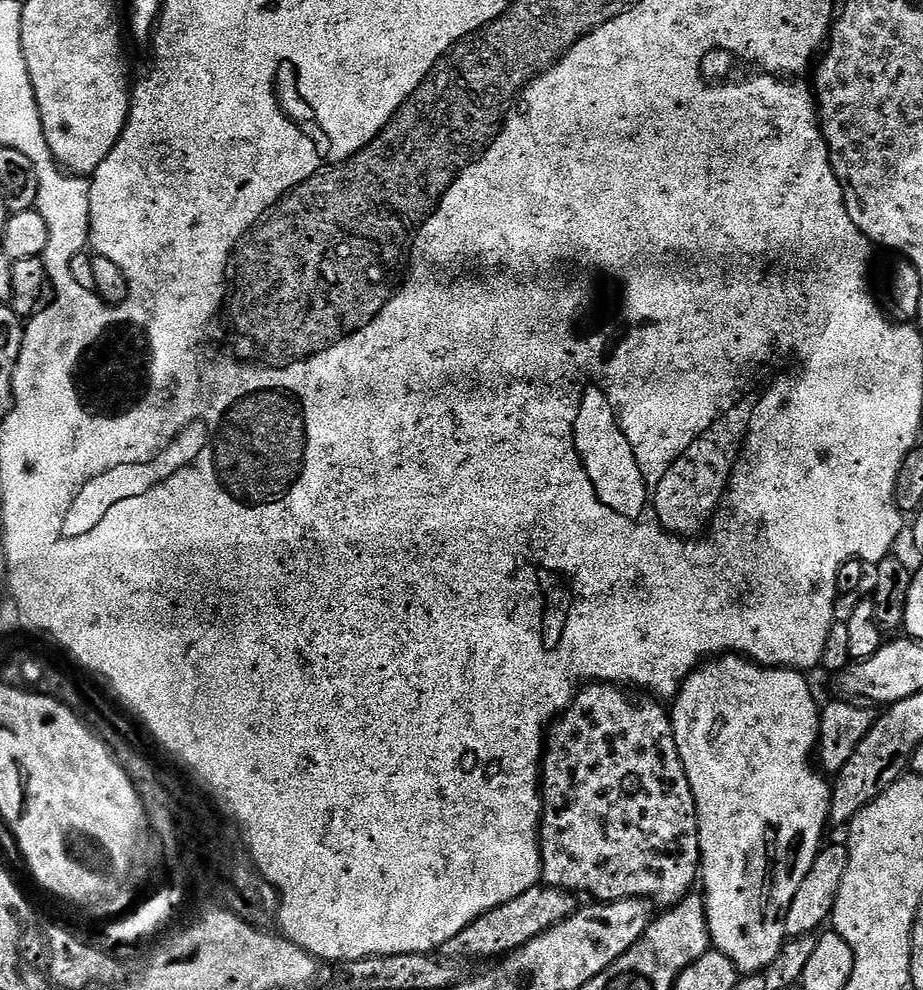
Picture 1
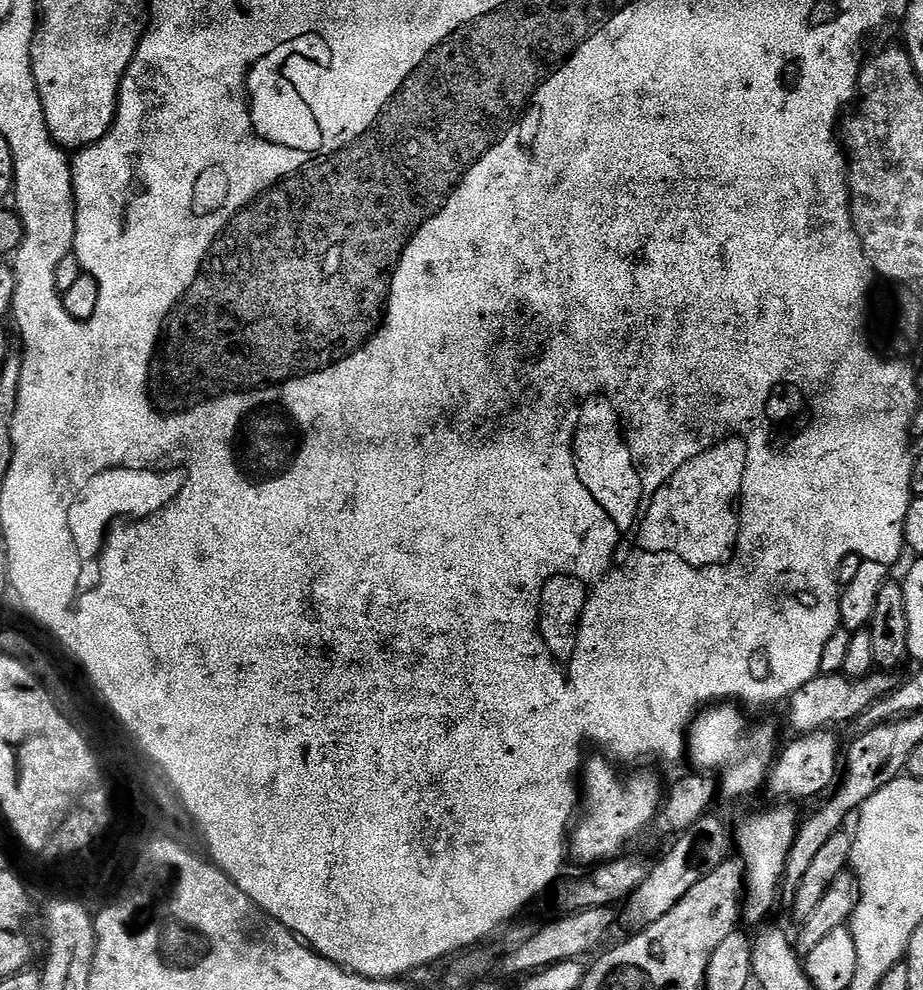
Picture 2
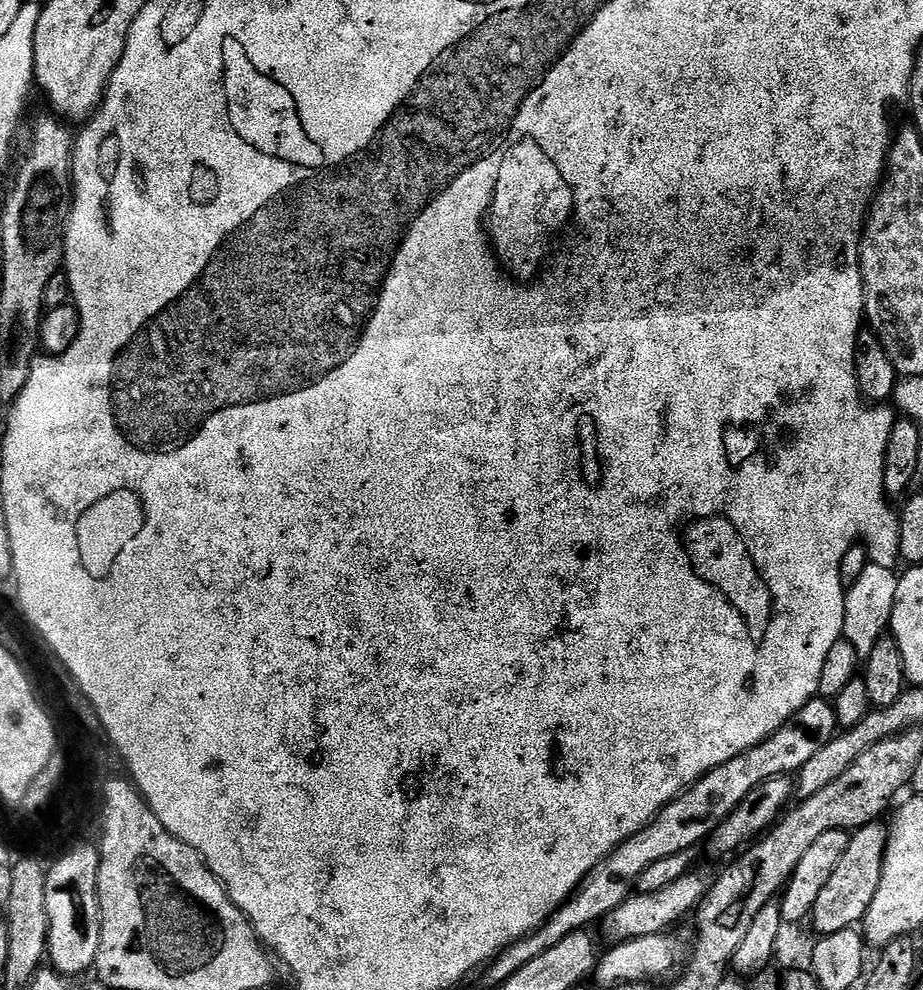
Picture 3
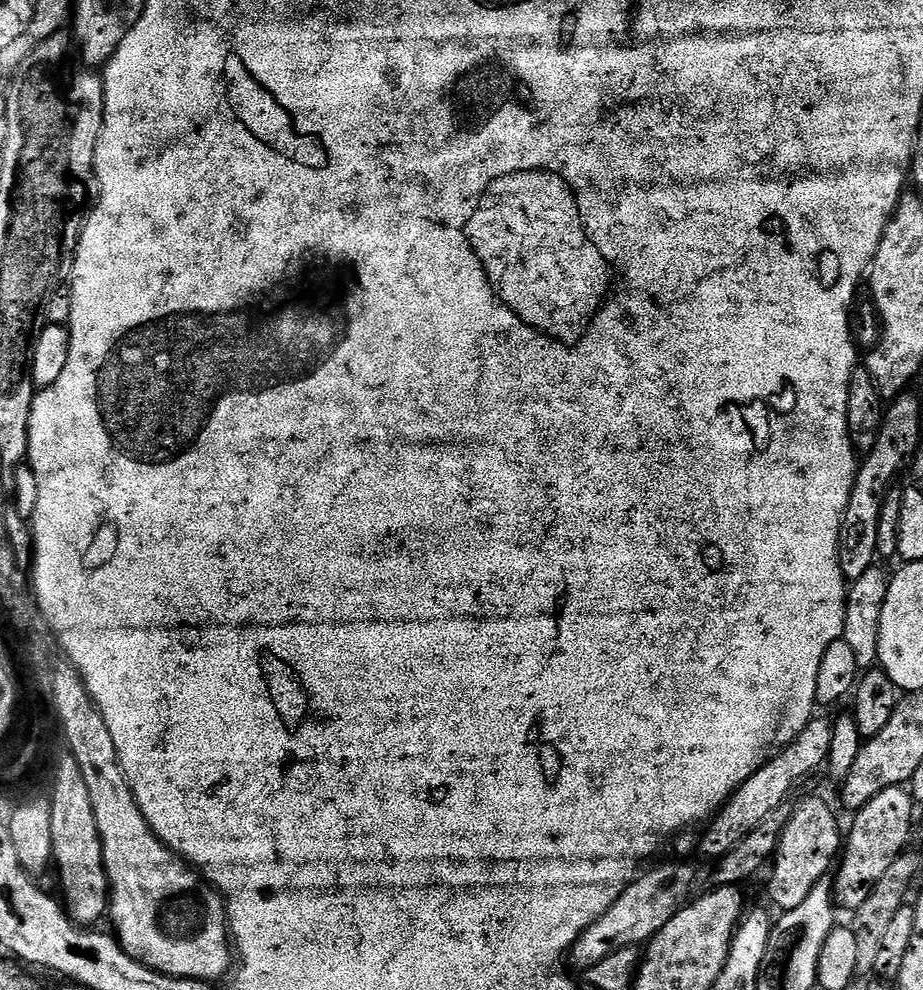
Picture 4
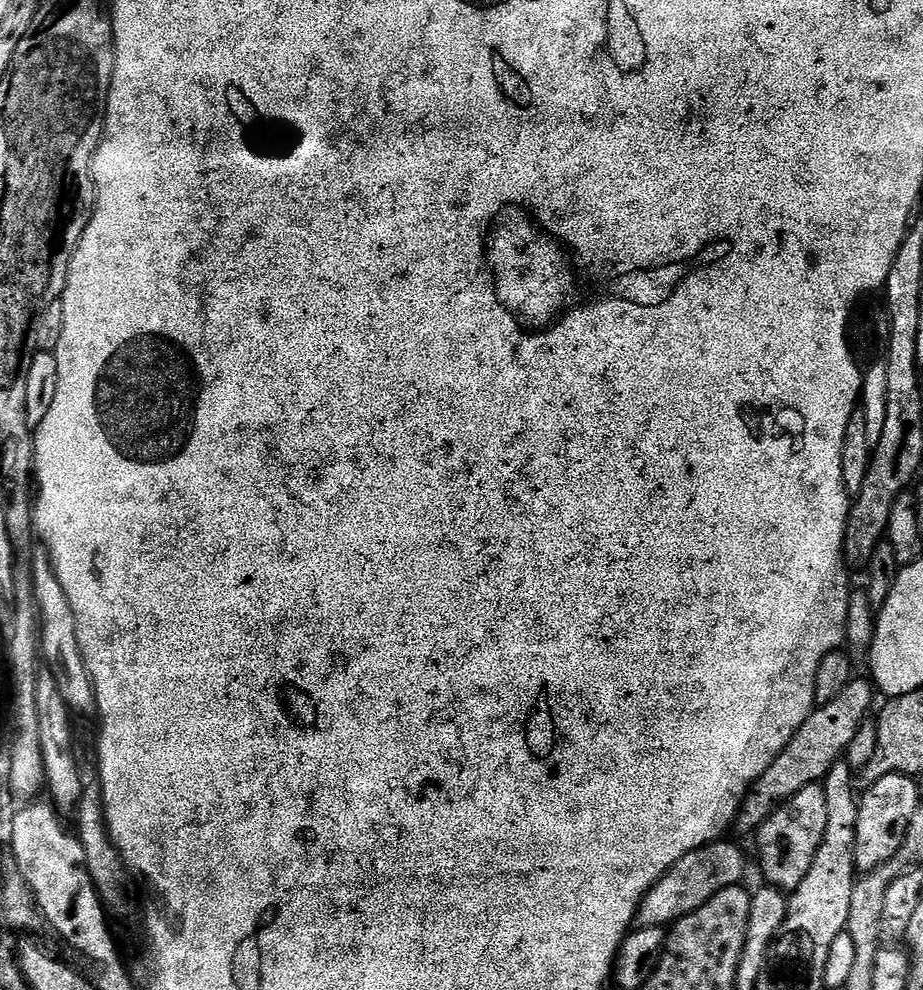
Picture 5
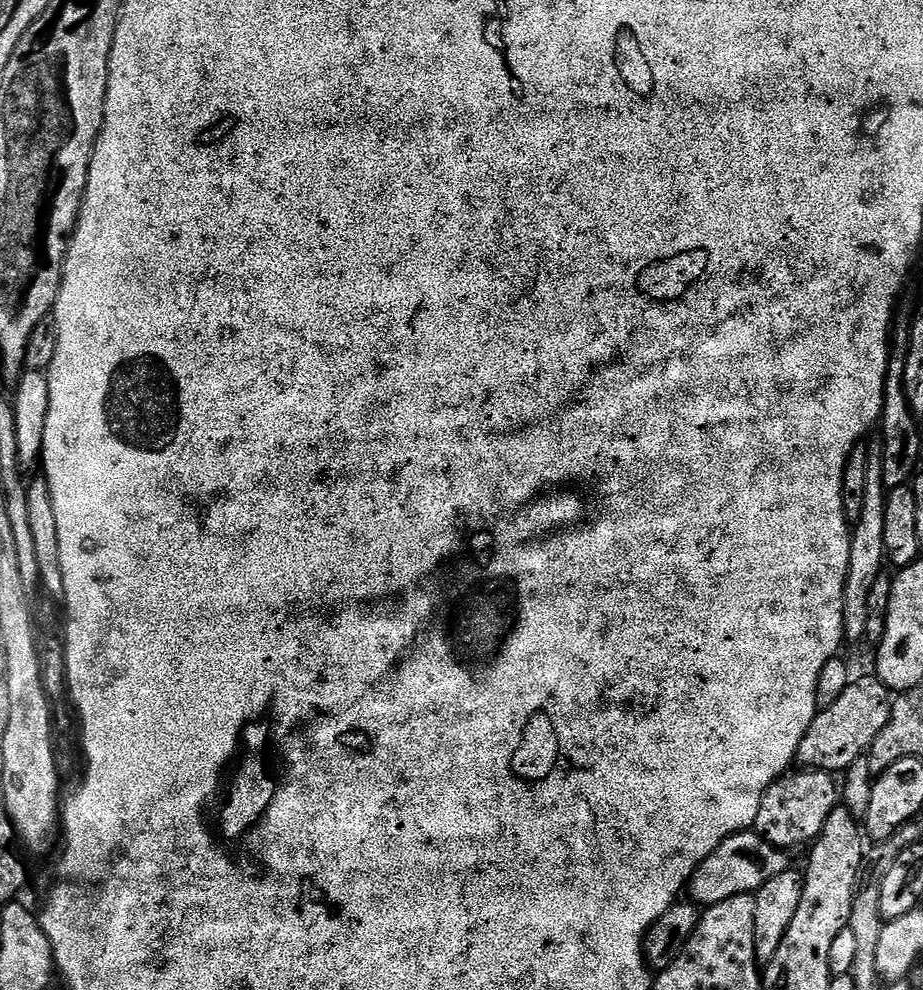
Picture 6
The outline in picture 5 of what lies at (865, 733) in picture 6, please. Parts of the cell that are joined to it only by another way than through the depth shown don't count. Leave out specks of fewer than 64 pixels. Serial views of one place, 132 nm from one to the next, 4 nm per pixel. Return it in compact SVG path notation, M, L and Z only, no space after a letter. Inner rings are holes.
M854 678L848 683L846 690L838 694L838 698L813 708L794 738L786 742L778 758L770 762L768 769L744 795L744 805L736 816L735 831L755 833L769 814L780 804L786 803L791 796L798 794L798 790L824 781L835 764L845 759L850 742L854 742L854 734L858 734L860 727L869 719L868 711L872 708L872 699L875 696L878 696L878 692L871 679Z

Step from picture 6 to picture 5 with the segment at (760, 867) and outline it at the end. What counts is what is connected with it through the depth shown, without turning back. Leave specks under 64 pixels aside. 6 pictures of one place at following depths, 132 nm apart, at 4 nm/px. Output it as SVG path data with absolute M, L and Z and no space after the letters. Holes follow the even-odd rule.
M724 838L715 840L698 850L690 850L686 858L678 858L670 871L642 898L640 909L636 911L635 923L641 928L671 926L686 914L706 906L714 894L737 887L743 881L740 879L748 868L748 860L738 845L727 844L726 841Z

